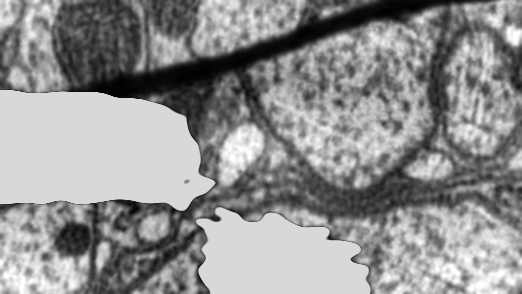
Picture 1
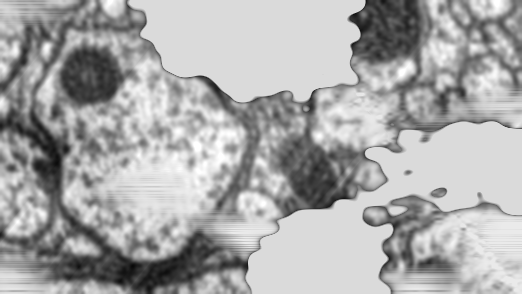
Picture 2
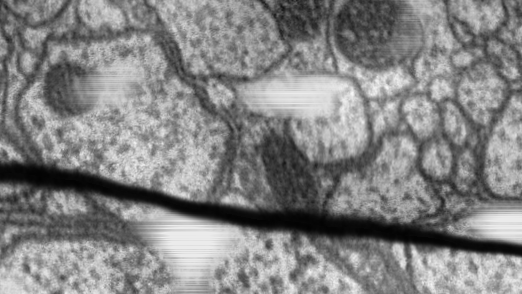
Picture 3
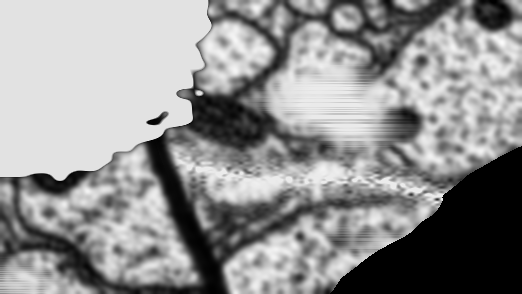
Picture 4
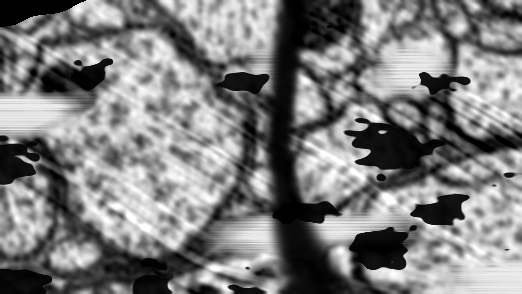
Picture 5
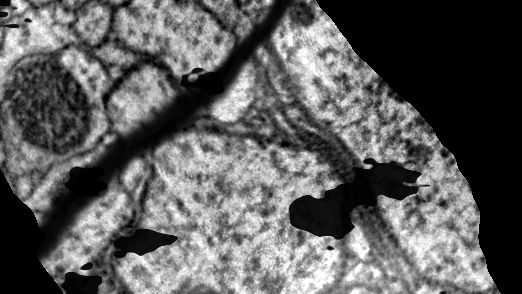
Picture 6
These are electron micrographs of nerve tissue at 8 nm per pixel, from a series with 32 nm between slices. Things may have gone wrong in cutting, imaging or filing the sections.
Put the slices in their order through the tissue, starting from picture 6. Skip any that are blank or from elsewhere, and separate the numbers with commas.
6, 2, 4, 3, 1, 5

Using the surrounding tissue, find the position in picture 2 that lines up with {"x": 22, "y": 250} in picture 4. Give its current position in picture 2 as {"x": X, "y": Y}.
{"x": 18, "y": 126}

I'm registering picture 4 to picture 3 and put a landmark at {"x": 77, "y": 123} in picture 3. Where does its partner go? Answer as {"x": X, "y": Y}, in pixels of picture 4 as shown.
{"x": 83, "y": 190}

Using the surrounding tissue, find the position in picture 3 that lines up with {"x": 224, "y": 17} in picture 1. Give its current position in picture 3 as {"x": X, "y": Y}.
{"x": 249, "y": 31}

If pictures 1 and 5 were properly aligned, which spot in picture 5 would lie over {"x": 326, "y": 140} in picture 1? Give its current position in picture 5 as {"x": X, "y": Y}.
{"x": 185, "y": 202}

